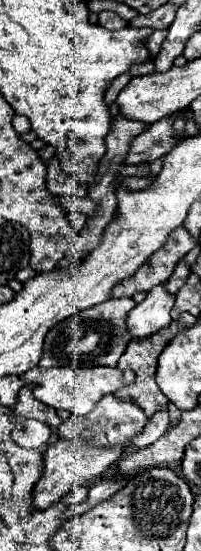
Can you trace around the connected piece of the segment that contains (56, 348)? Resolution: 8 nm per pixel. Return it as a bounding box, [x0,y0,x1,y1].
[39,298,135,366]

